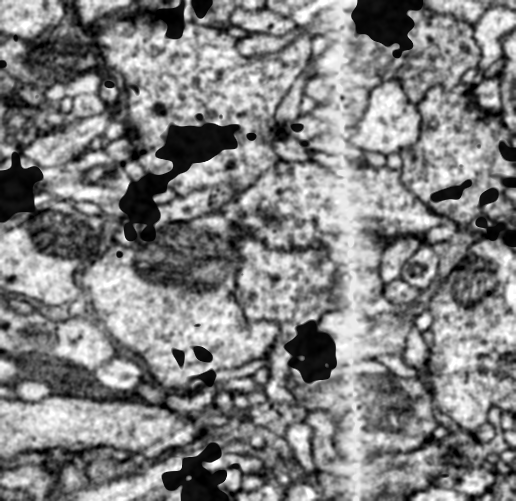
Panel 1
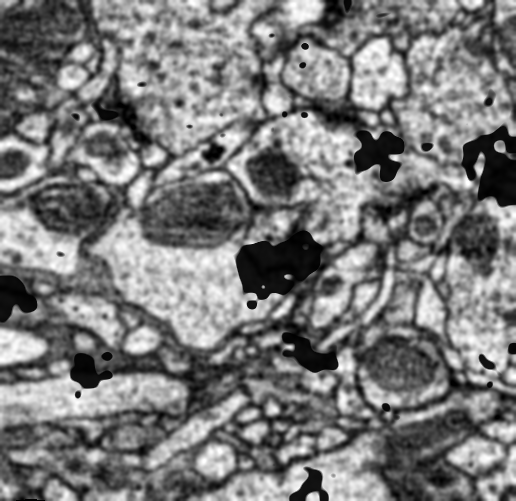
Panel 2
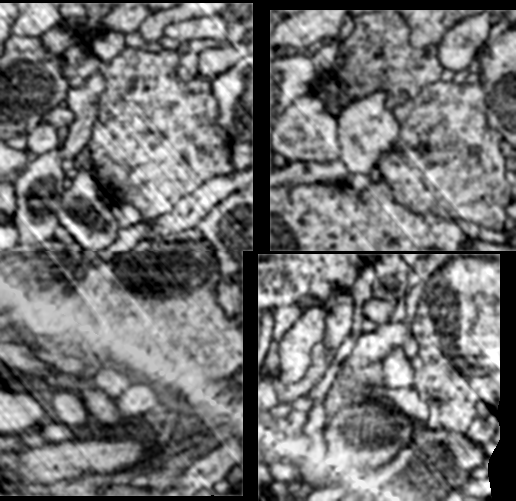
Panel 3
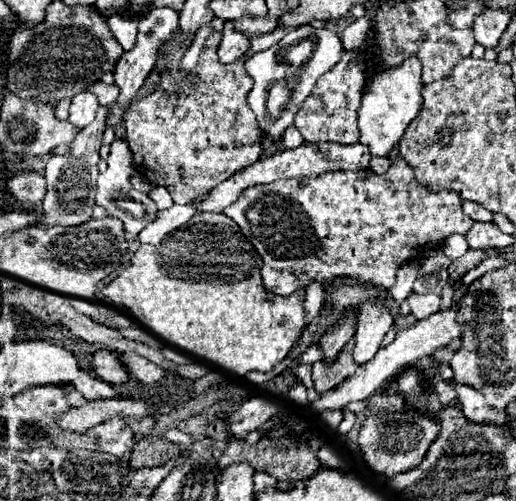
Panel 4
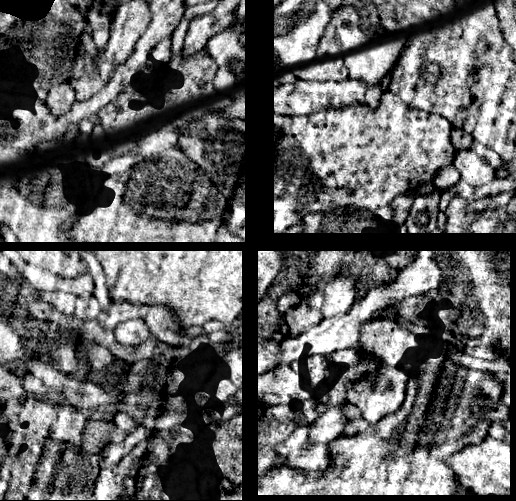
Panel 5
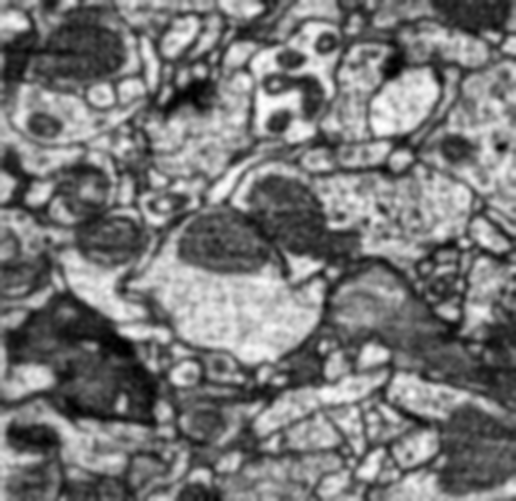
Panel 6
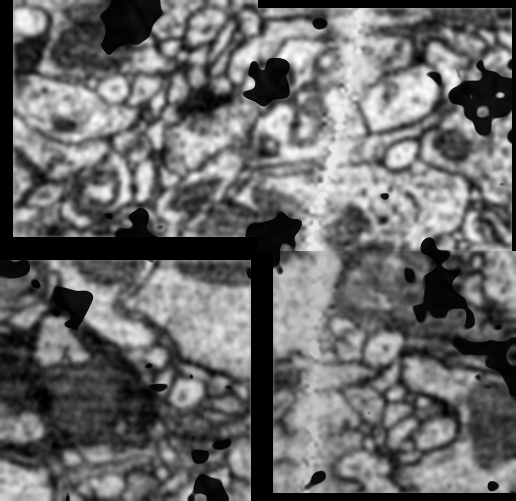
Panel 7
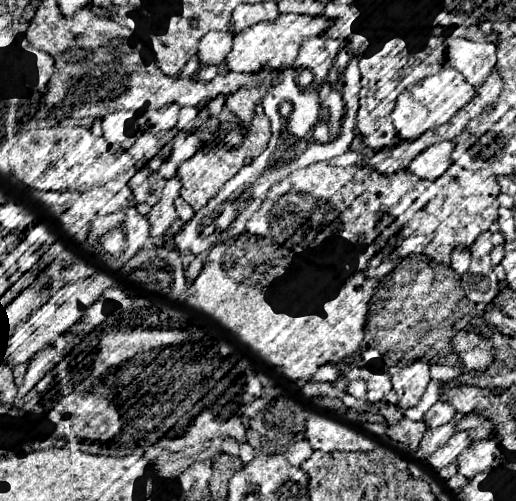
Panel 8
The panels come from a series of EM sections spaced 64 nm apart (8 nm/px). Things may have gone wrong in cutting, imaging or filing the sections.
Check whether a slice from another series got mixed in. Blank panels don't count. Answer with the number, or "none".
none

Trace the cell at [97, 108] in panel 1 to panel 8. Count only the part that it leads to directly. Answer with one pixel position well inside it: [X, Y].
[118, 128]

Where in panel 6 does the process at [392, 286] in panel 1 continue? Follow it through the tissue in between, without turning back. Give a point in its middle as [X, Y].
[449, 311]

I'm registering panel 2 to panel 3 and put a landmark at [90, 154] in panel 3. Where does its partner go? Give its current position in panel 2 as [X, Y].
[118, 89]

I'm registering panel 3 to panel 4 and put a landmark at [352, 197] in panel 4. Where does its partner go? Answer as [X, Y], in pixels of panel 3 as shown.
[337, 208]

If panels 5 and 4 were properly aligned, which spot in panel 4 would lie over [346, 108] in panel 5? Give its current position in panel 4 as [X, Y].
[354, 171]

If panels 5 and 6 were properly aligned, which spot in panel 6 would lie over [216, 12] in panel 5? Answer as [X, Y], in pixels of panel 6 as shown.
[261, 32]

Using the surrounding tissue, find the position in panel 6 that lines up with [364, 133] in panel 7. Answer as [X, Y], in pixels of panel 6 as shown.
[370, 137]

